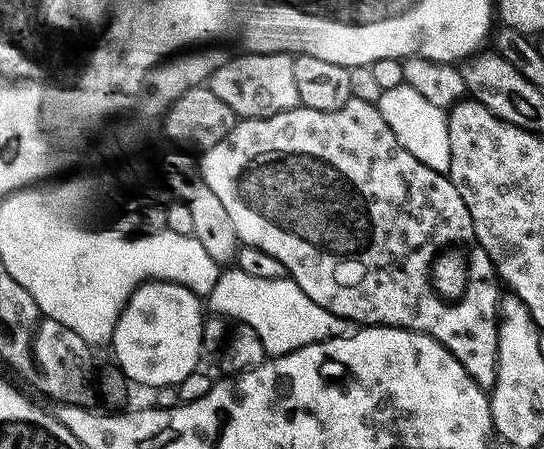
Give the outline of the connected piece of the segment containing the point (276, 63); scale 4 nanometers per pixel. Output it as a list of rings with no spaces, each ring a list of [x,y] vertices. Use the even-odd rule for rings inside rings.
[[[243,52],[232,56],[211,73],[209,85],[211,91],[220,100],[225,100],[225,104],[229,104],[240,119],[268,118],[299,105],[297,84],[293,77],[293,57],[290,54]]]

